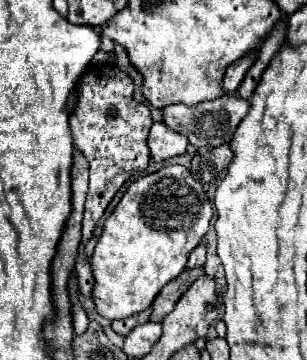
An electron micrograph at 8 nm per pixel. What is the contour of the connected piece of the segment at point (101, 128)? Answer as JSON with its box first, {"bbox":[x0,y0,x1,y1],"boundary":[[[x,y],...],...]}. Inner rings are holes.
{"bbox":[70,65,152,243],"boundary":[[[90,65],[78,81],[76,97],[78,103],[70,115],[70,131],[74,145],[84,153],[90,163],[90,185],[82,219],[82,243],[92,237],[94,225],[104,215],[108,203],[118,193],[118,189],[148,167],[150,153],[146,145],[148,131],[152,127],[152,117],[146,105],[132,99],[134,83],[118,67]],[[116,109],[116,117],[108,117],[108,111]]]}

